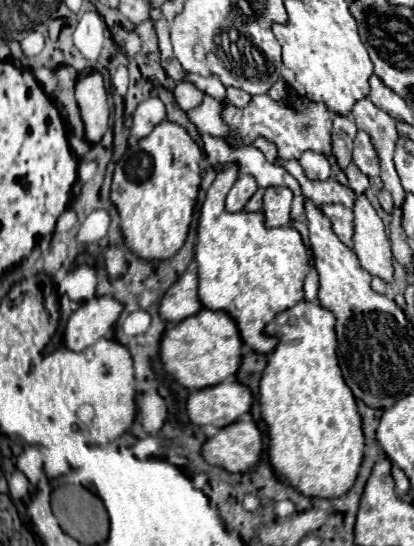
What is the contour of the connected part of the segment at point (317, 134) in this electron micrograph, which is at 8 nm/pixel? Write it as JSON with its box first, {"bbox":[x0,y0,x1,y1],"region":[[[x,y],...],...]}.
{"bbox":[222,96,346,182],"region":[[[252,96],[252,102],[246,108],[236,108],[236,106],[228,106],[222,112],[224,122],[232,128],[232,138],[228,138],[234,146],[240,144],[252,144],[254,138],[264,136],[270,142],[276,144],[278,148],[278,156],[284,160],[292,160],[292,158],[300,158],[306,150],[314,150],[320,154],[326,154],[330,164],[332,164],[332,172],[334,176],[342,182],[346,182],[346,174],[338,170],[332,152],[330,152],[330,112],[326,110],[324,104],[304,104],[302,100],[298,100],[296,106],[282,106],[278,102],[274,102],[270,96]]]}

